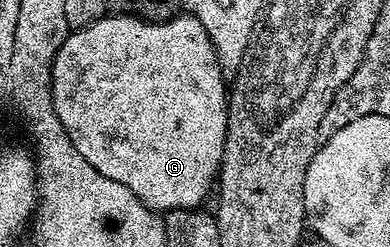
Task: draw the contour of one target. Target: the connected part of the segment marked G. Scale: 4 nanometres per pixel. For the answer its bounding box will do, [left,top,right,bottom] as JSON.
[52,16,229,212]

